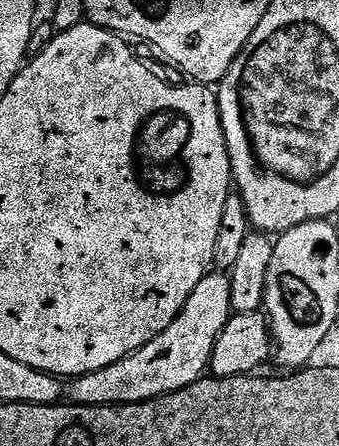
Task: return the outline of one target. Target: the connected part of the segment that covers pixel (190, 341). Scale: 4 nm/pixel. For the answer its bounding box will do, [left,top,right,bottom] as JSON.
[65,273,232,407]

